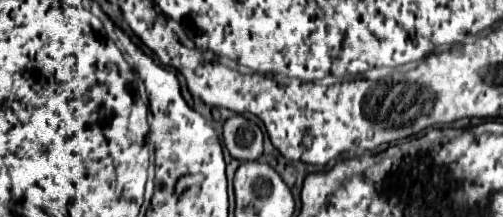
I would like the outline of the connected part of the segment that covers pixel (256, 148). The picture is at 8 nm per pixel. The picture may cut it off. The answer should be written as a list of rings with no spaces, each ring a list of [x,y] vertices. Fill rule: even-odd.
[[[232,116],[224,124],[224,146],[240,162],[258,160],[264,152],[262,130],[244,116]]]

